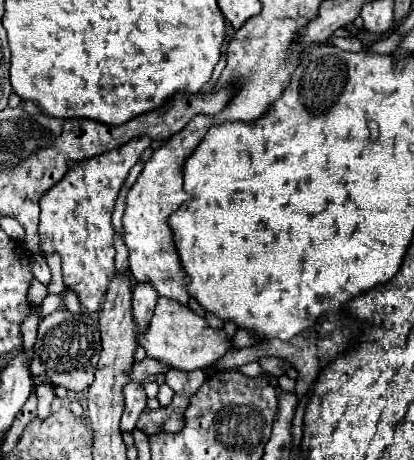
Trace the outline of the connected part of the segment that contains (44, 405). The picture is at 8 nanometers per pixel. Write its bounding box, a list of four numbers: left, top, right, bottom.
[34,383,56,419]

